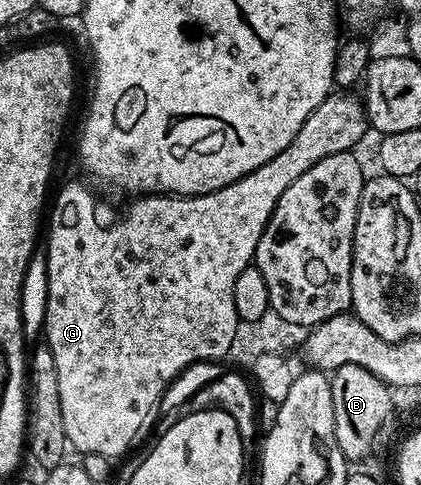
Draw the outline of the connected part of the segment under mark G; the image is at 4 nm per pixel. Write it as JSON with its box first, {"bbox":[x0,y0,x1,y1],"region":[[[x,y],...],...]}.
{"bbox":[44,93,370,460],"region":[[[329,93],[302,121],[302,129],[278,157],[266,161],[254,173],[226,185],[222,189],[214,189],[214,193],[202,193],[201,195],[170,195],[167,193],[144,193],[136,199],[117,219],[109,223],[100,223],[100,211],[96,208],[96,195],[84,183],[68,183],[56,195],[56,208],[52,211],[52,224],[48,227],[48,304],[44,307],[44,331],[48,334],[46,346],[54,353],[54,369],[58,369],[58,397],[62,401],[62,425],[66,425],[66,437],[73,448],[80,450],[81,456],[90,453],[98,453],[102,457],[115,460],[124,450],[131,448],[132,431],[140,427],[140,419],[144,419],[144,411],[152,407],[152,399],[160,395],[160,387],[164,387],[164,379],[168,375],[176,375],[188,359],[212,359],[213,361],[223,360],[228,354],[230,343],[234,338],[234,331],[240,324],[241,319],[234,309],[234,281],[242,269],[246,269],[255,260],[256,246],[286,189],[310,165],[318,165],[322,157],[330,157],[334,153],[352,151],[355,143],[364,135],[364,130],[369,130],[370,124],[364,110],[364,104],[359,98],[356,99],[352,93]]]}

